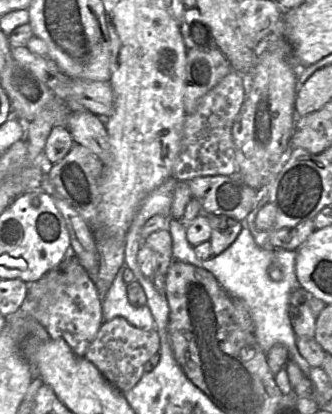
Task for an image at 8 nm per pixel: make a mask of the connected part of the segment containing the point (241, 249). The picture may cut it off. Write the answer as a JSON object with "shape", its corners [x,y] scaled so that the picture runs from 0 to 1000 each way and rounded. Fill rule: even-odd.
{"shape":[[[509,529],[506,558],[518,577],[521,628],[548,630],[614,647],[636,657],[660,686],[696,713],[726,722],[744,739],[768,785],[765,809],[789,848],[801,855],[831,833],[855,833],[870,850],[870,867],[883,870],[931,913],[934,884],[904,855],[892,809],[870,766],[870,722],[877,708],[904,693],[892,667],[895,604],[861,604],[822,594],[783,597],[771,589],[753,553],[732,548],[711,580],[669,611],[630,626],[599,626],[560,572],[563,541],[545,529]],[[834,640],[852,657],[846,679],[828,681],[810,671],[807,647]]]}

